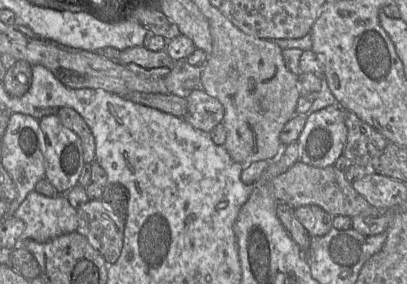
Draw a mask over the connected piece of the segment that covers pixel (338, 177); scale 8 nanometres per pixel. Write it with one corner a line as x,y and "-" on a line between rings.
299,160
286,172
273,178
271,186
277,200
286,202
292,208
317,205
332,216
354,217
371,207
367,200
348,182
345,173
336,168
335,165
319,168

